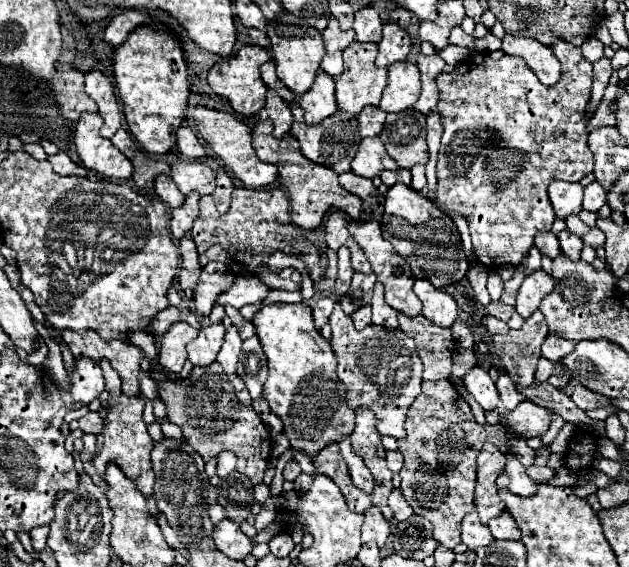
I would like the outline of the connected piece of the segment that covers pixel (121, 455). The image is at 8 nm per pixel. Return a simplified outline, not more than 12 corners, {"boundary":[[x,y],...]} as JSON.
{"boundary":[[100,361],[110,413],[92,463],[104,477],[116,463],[147,498],[154,493],[154,441],[144,399]]}

